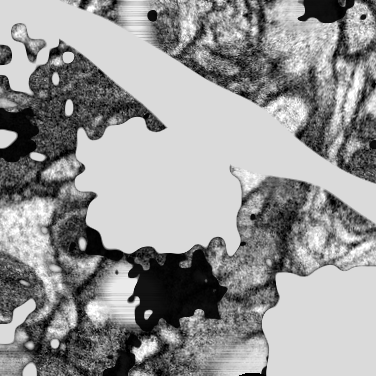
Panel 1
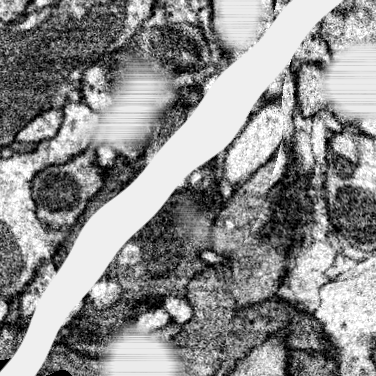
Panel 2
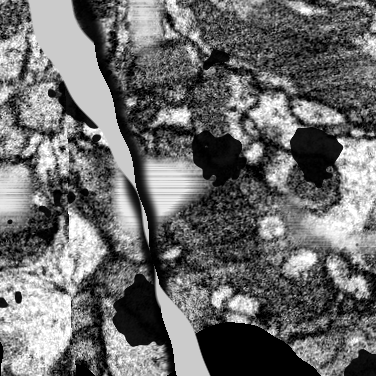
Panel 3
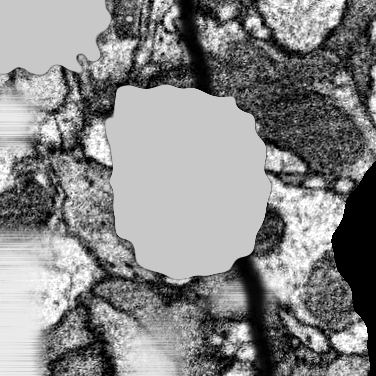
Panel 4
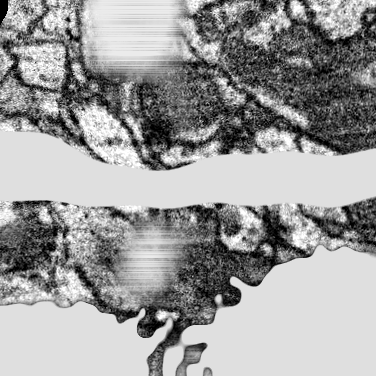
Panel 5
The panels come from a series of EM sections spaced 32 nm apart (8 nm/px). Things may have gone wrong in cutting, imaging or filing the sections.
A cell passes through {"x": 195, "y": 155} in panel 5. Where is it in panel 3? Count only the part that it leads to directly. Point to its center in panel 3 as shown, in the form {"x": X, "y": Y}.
{"x": 181, "y": 117}

